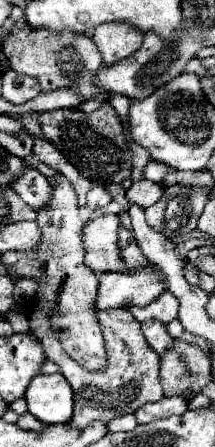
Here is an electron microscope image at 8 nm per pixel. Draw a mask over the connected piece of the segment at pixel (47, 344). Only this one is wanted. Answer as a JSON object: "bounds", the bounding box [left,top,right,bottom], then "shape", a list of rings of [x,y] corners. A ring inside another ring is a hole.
{"bounds":[29,303,163,429],"shape":[[[45,303],[33,305],[29,311],[29,321],[35,337],[41,341],[45,355],[49,361],[61,367],[61,373],[69,381],[73,395],[75,395],[75,409],[69,421],[75,429],[85,429],[93,421],[109,423],[115,417],[123,417],[127,413],[135,413],[145,403],[155,403],[163,399],[163,389],[159,383],[159,357],[145,345],[145,337],[141,337],[141,323],[131,315],[129,309],[111,309],[111,311],[97,311],[97,321],[101,331],[105,333],[105,347],[109,353],[109,369],[101,373],[89,373],[81,369],[77,361],[73,361],[57,341],[55,333],[49,327]]]}

